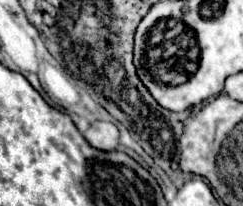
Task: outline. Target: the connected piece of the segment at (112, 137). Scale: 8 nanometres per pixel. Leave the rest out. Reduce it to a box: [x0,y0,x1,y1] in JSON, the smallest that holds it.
[83,121,119,151]

